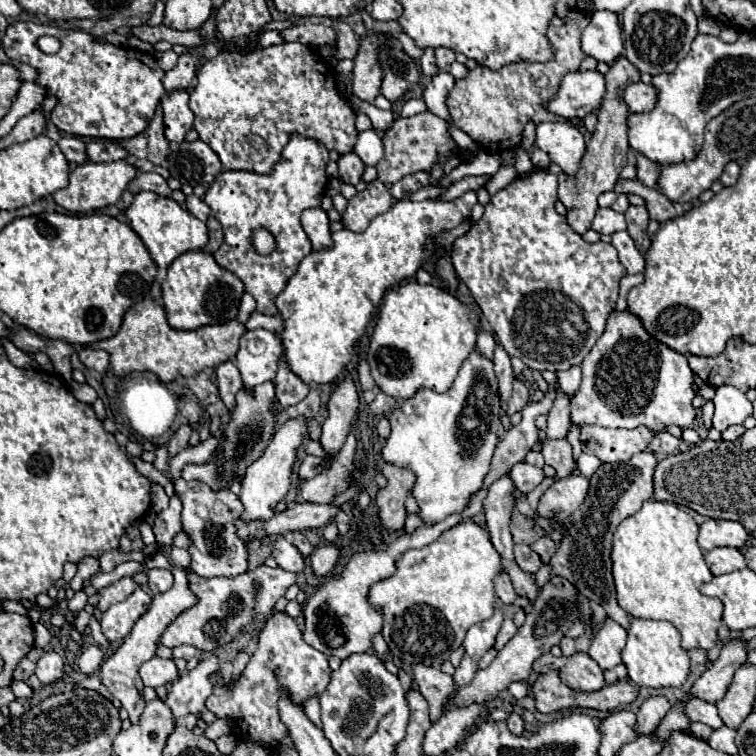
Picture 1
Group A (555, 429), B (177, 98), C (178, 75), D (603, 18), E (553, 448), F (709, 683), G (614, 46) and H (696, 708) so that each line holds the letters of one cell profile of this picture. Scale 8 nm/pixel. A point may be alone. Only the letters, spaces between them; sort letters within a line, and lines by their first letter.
A
B
C
D G
E
F
H

